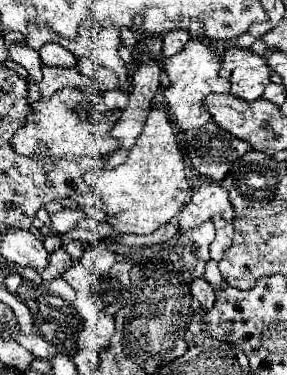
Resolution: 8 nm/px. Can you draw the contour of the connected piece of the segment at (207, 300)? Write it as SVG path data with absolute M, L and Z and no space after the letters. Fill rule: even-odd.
M195 279L191 283L191 295L201 303L201 307L205 311L209 311L213 307L213 303L215 303L215 291L205 279Z

